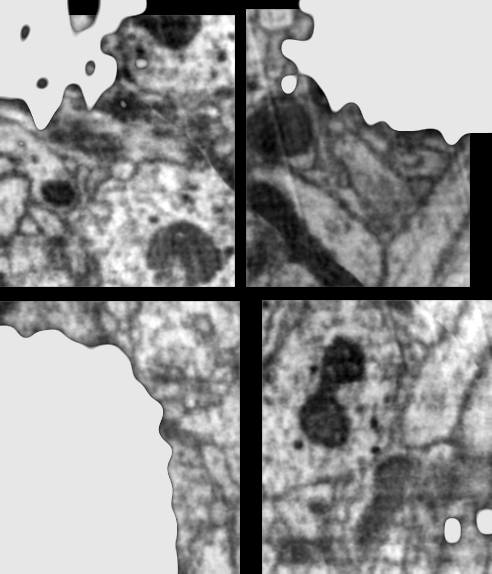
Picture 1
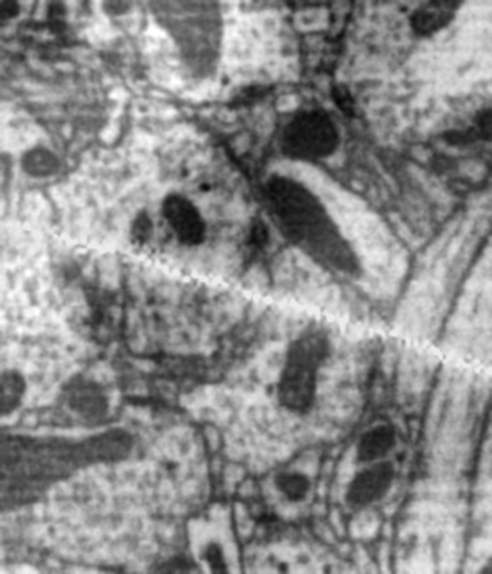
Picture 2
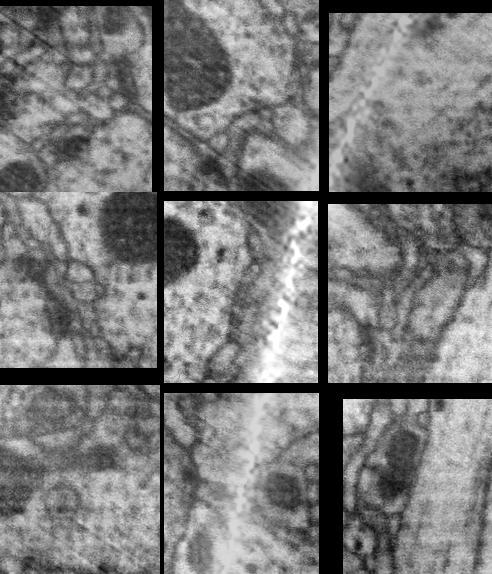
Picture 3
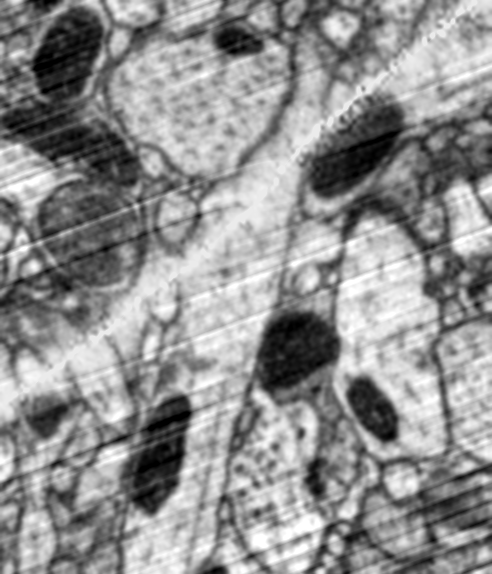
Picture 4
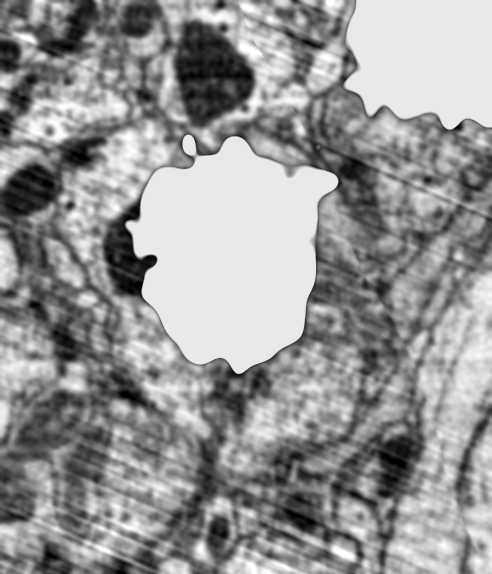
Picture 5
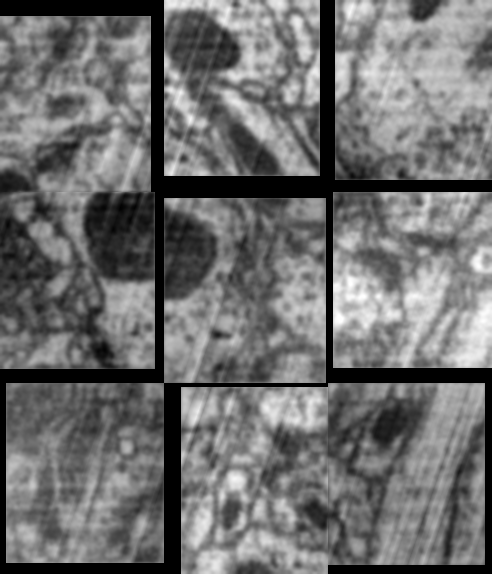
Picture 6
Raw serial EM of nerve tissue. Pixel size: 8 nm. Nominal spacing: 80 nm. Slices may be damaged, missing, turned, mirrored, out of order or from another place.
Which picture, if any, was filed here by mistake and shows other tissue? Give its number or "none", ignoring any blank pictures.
4

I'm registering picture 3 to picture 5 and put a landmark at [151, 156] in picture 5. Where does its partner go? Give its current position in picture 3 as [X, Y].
[130, 156]

